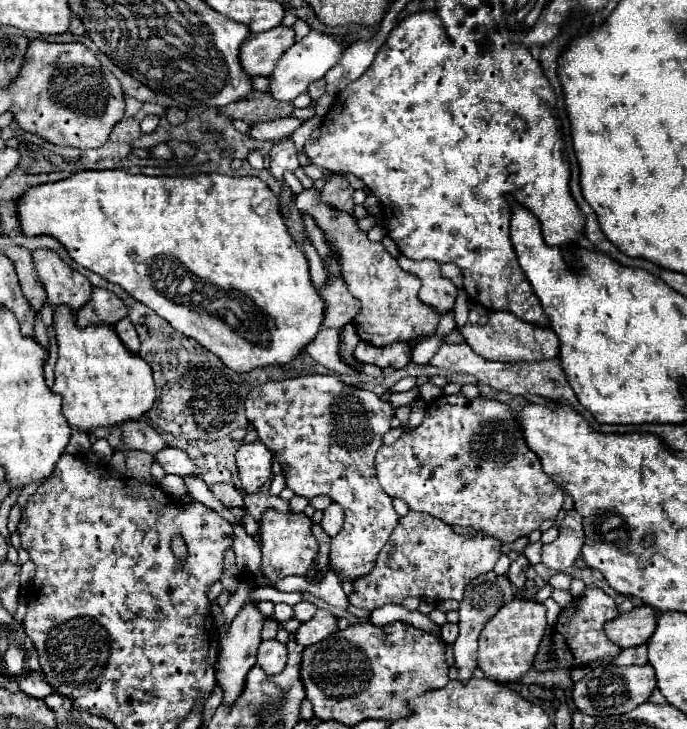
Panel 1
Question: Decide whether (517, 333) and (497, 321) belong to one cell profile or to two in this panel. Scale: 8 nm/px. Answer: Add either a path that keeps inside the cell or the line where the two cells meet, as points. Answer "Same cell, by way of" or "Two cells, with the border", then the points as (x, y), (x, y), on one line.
Same cell, by way of (504, 336)

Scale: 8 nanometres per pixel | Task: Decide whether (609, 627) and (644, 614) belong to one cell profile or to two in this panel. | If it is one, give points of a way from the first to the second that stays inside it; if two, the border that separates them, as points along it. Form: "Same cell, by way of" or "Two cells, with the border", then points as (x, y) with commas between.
Same cell, by way of (627, 623)

